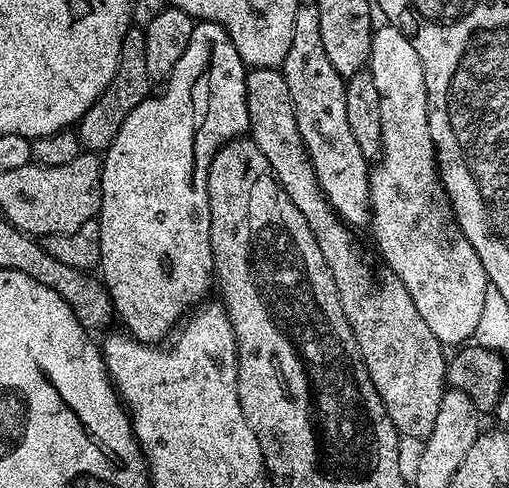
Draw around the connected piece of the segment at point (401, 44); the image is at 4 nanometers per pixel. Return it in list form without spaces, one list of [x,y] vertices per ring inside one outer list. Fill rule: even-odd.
[[[385,24],[379,30],[375,30],[372,36],[368,69],[372,80],[376,84],[376,92],[380,92],[380,132],[382,133],[382,152],[380,161],[377,163],[379,166],[375,165],[370,171],[369,229],[371,231],[374,230],[374,242],[378,245],[378,250],[382,253],[383,260],[386,261],[385,265],[402,281],[404,288],[408,288],[408,292],[416,304],[416,312],[420,312],[420,316],[424,316],[428,328],[432,328],[435,332],[440,332],[443,343],[469,343],[476,332],[476,323],[480,320],[480,311],[484,308],[484,296],[488,289],[488,279],[484,272],[484,264],[480,264],[480,256],[476,252],[476,248],[472,248],[472,244],[468,244],[468,236],[464,236],[464,232],[458,226],[450,198],[446,195],[446,190],[442,186],[442,178],[438,174],[438,157],[434,154],[432,132],[428,132],[428,92],[424,84],[424,68],[420,64],[420,56],[416,52],[416,48],[412,48],[410,38],[401,28],[394,24]]]

